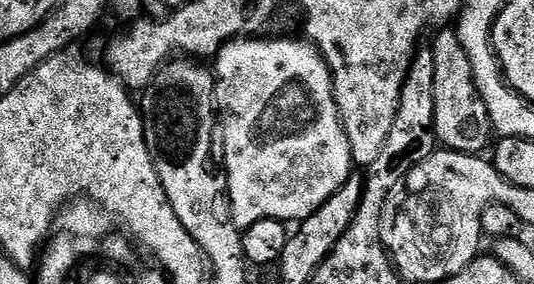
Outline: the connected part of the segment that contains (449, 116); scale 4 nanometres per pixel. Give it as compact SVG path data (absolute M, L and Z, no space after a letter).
M447 26L437 33L438 36L432 43L434 61L436 62L436 114L434 115L434 135L437 143L443 149L452 152L463 152L469 156L476 156L491 147L492 139L495 135L494 124L488 114L488 106L478 95L478 83L472 70L472 62L464 50L462 40L458 37L457 31L453 27Z

